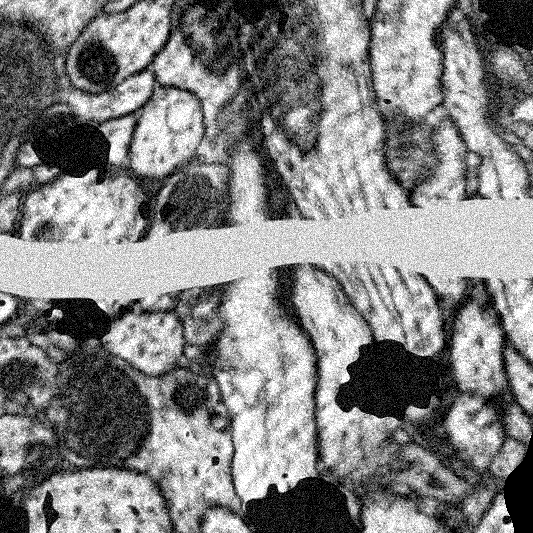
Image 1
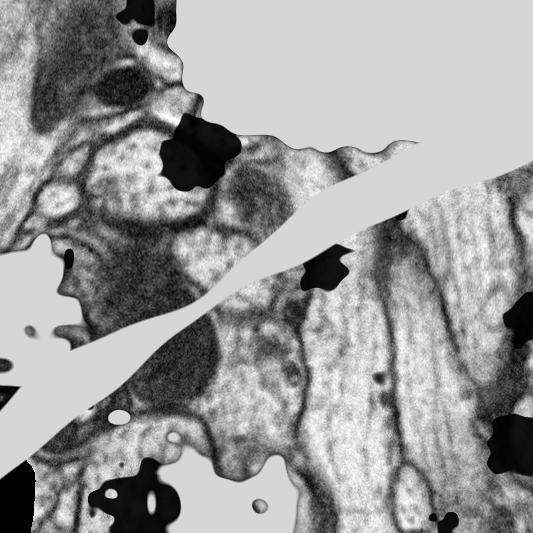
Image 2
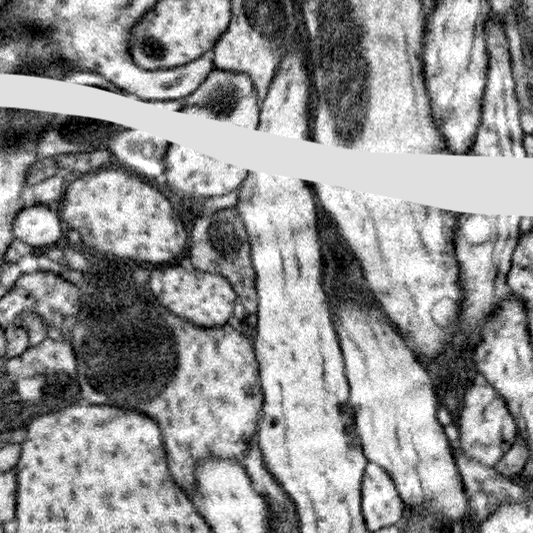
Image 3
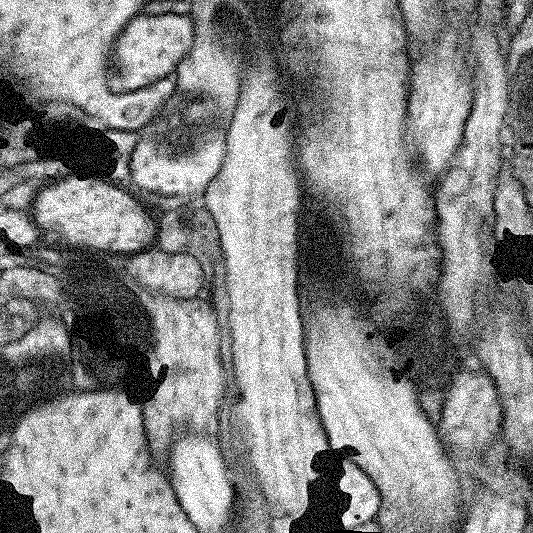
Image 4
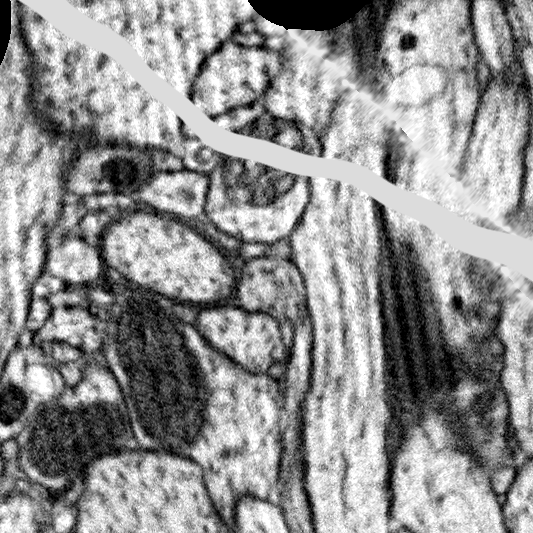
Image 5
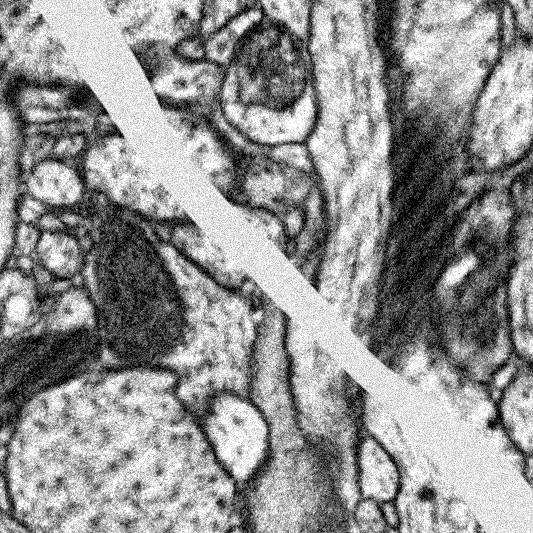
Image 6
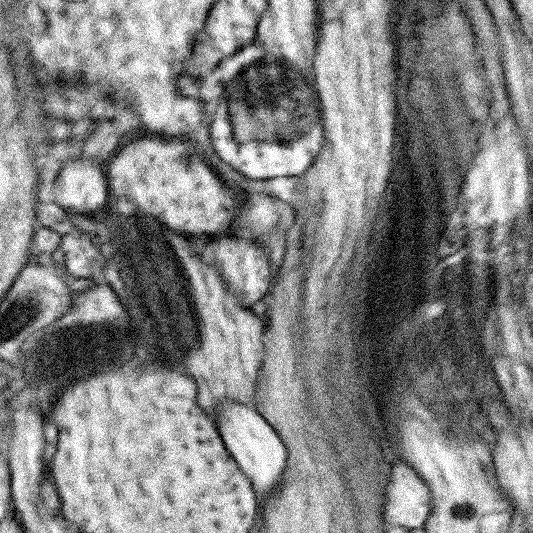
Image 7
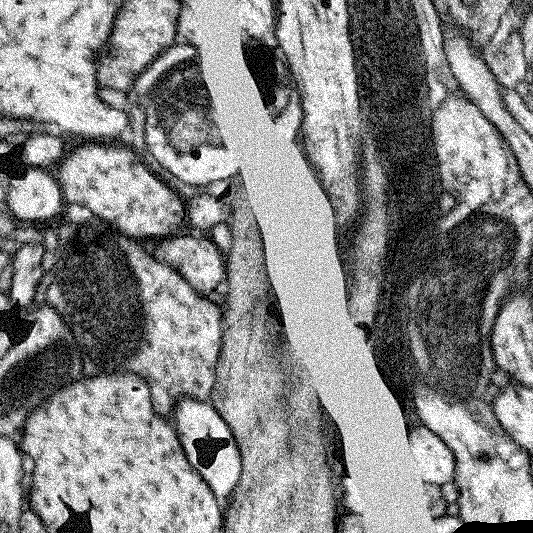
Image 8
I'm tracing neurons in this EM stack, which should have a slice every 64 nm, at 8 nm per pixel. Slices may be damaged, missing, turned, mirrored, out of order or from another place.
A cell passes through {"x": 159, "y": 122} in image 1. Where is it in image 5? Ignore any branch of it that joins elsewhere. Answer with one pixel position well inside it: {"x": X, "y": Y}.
{"x": 257, "y": 191}

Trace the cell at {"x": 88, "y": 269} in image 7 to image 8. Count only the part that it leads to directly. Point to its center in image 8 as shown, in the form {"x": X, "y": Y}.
{"x": 28, "y": 270}

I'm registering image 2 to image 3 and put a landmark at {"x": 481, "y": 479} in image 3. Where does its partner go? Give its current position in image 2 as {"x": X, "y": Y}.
{"x": 522, "y": 504}

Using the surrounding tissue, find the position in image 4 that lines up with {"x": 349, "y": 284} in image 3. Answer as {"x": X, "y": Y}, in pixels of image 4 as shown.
{"x": 319, "y": 257}

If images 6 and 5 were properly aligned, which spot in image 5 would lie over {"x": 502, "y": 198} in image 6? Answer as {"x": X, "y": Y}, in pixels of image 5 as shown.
{"x": 496, "y": 330}

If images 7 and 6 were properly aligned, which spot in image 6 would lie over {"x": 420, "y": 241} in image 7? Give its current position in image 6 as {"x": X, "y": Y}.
{"x": 436, "y": 193}

